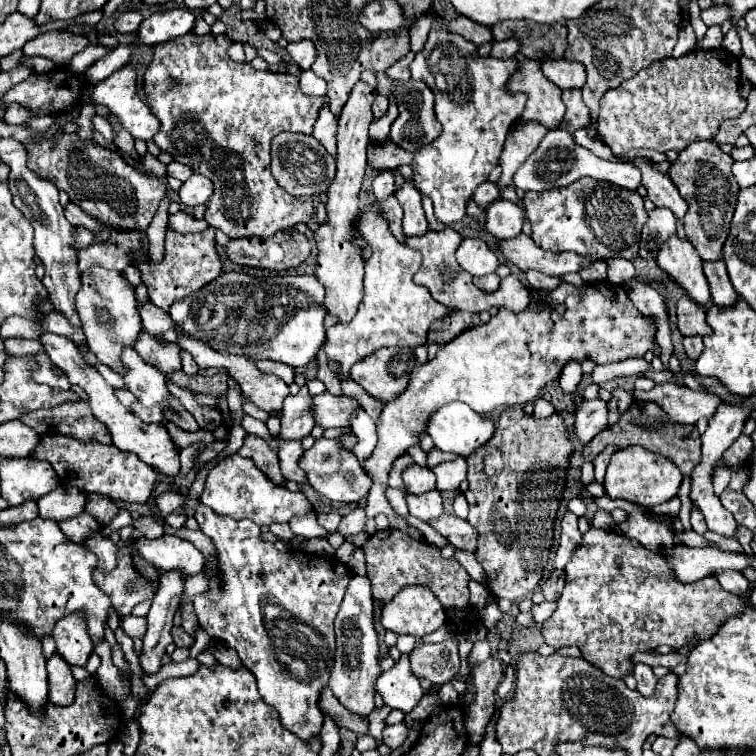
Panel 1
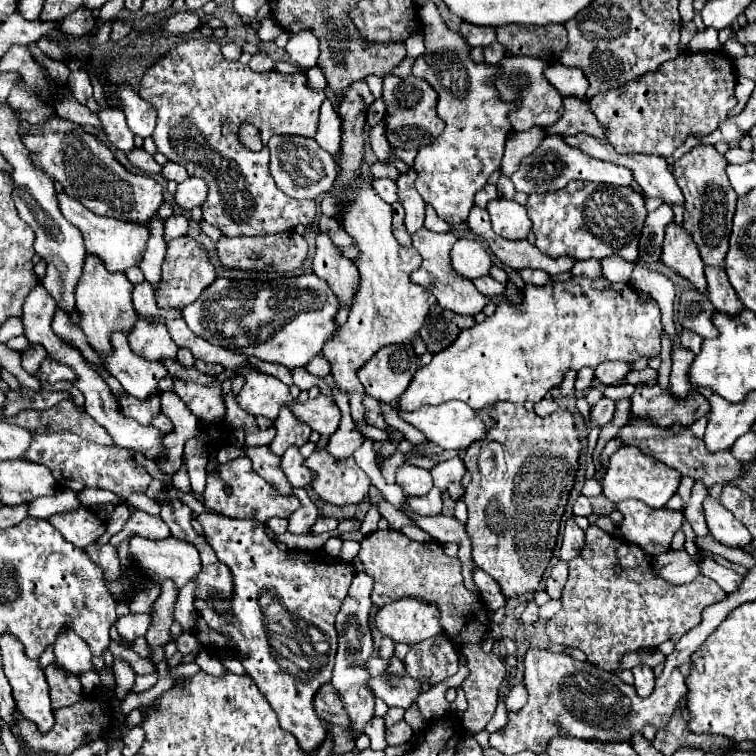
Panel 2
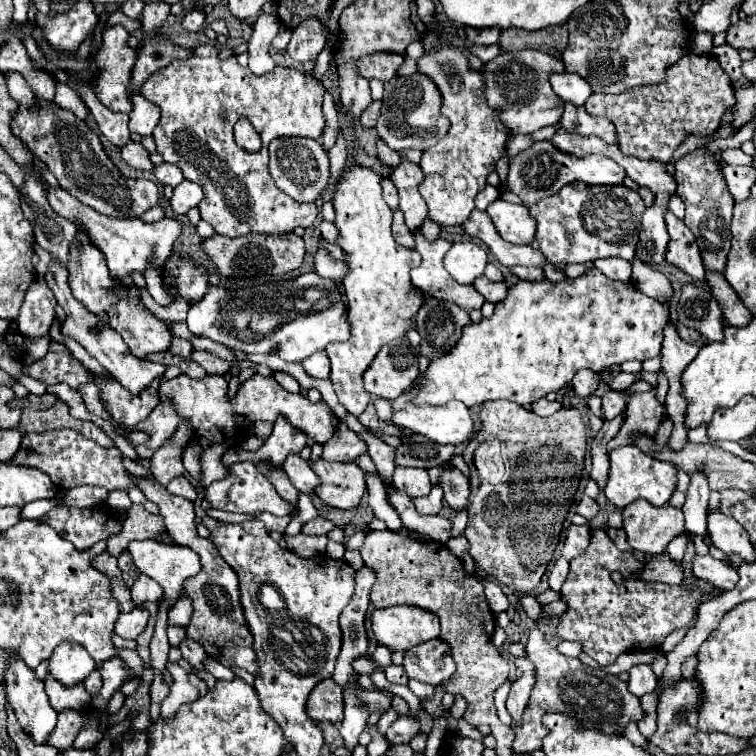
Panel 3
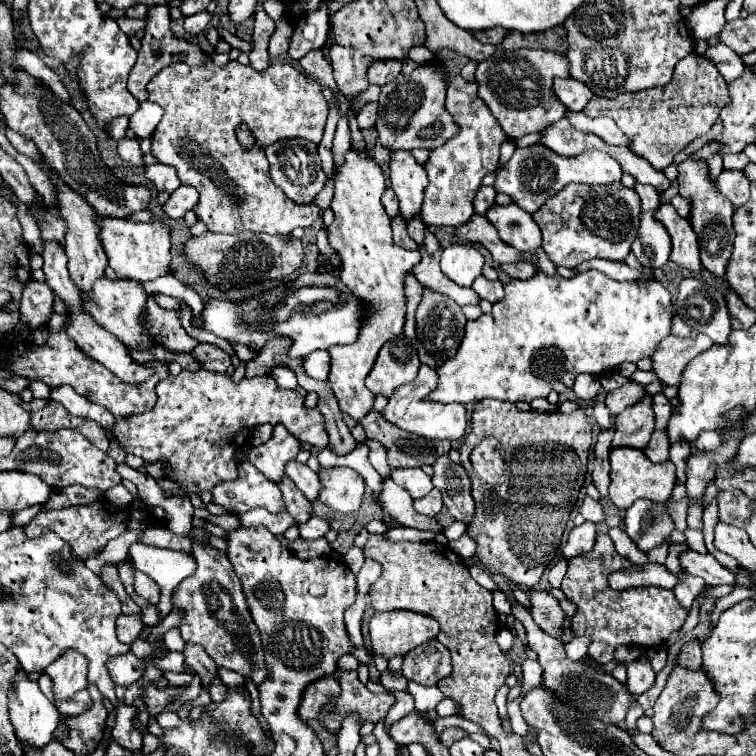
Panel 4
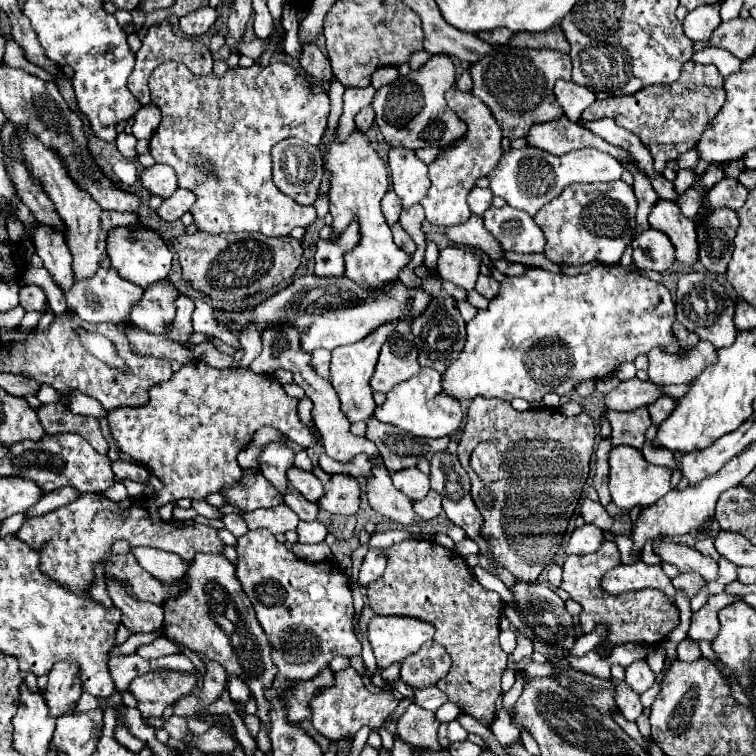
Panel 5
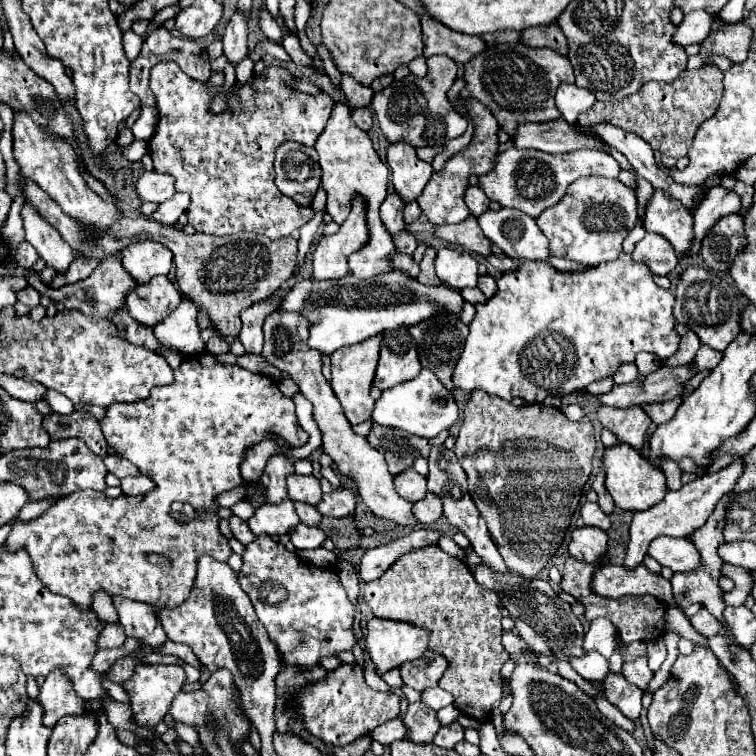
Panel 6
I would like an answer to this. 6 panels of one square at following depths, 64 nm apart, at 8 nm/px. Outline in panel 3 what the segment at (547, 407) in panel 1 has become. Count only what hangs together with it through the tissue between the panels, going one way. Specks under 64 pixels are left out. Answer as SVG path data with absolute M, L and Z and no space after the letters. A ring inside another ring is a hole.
M545 397L539 400L539 402L535 402L532 404L533 411L539 416L550 416L562 408L562 404L557 401L549 402Z

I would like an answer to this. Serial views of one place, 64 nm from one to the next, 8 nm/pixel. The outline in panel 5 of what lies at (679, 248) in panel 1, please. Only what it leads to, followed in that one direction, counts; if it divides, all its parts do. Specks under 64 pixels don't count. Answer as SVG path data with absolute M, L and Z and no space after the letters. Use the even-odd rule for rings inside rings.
M658 200L648 214L650 228L664 232L676 248L676 260L692 266L698 260L696 222L686 218L672 200Z

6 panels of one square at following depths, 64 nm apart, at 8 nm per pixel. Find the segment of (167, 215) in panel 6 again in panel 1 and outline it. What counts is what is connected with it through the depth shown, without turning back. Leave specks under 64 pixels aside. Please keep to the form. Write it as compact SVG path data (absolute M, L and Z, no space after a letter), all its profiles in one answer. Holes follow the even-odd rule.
M192 174L178 190L180 202L190 208L204 204L210 198L210 194L212 194L212 182L200 174Z

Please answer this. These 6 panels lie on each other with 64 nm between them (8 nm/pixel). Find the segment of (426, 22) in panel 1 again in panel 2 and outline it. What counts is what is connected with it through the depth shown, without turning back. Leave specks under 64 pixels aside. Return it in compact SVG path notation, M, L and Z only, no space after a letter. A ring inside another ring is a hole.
M422 30L418 32L418 36L414 34L412 38L406 40L406 54L412 58L418 58L424 54L424 32Z

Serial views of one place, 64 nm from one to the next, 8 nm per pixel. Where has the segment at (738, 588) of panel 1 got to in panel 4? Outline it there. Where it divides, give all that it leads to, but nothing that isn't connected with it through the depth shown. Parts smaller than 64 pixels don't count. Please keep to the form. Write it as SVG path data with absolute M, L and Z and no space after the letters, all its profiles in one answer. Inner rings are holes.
M684 550L678 554L680 566L684 572L692 576L700 576L706 584L710 586L720 586L720 584L730 584L736 580L736 576L720 566L720 562L712 554L700 554L696 550Z

